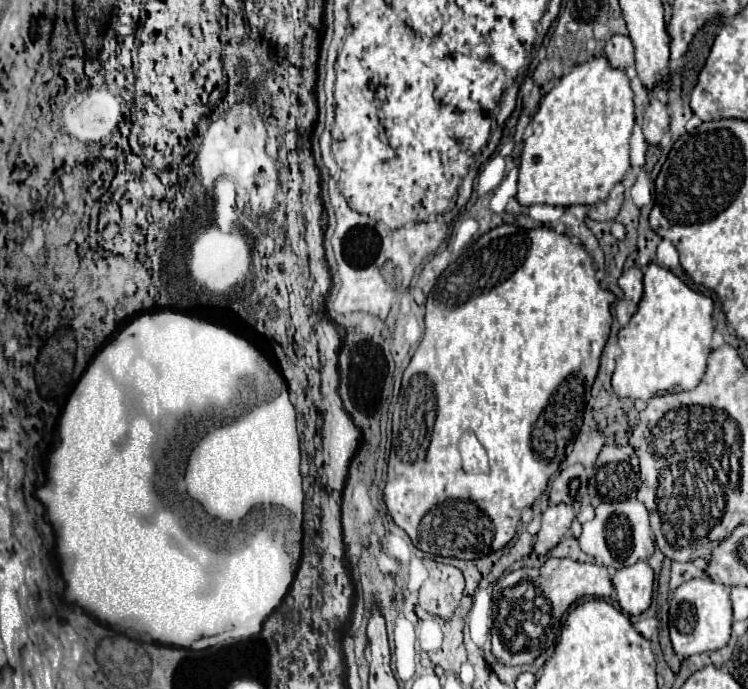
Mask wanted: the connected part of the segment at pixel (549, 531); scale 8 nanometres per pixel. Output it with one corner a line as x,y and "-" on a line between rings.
564,503
550,505
542,513
542,527
534,543
534,551
538,557
544,557
550,549
554,549
562,541
576,515
578,515
578,505
564,505

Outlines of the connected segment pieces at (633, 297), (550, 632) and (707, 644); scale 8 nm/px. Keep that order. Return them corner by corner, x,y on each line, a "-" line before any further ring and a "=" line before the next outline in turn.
630,267
628,271
622,273
622,277
618,279
620,289
624,291
624,299
630,299
630,309
628,313
632,315
638,307
638,301
642,299
642,271
638,267
=
548,559
540,569
518,569
494,585
492,655
504,665
528,665
546,651
560,629
560,617
582,597
610,599
614,593
608,569
572,559
=
690,579
682,583
670,597
670,641
680,657
722,649
730,639
732,605
724,585
712,579

